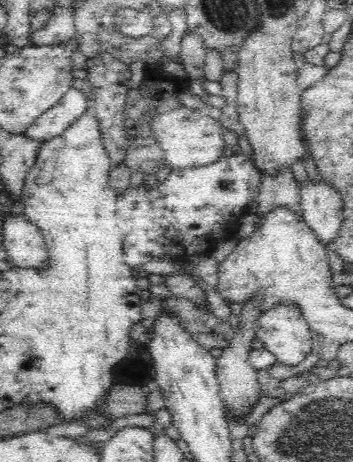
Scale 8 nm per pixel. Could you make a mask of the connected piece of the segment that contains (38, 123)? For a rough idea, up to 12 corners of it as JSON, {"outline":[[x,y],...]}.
{"outline":[[72,88],[20,134],[36,143],[62,135],[91,106]]}

